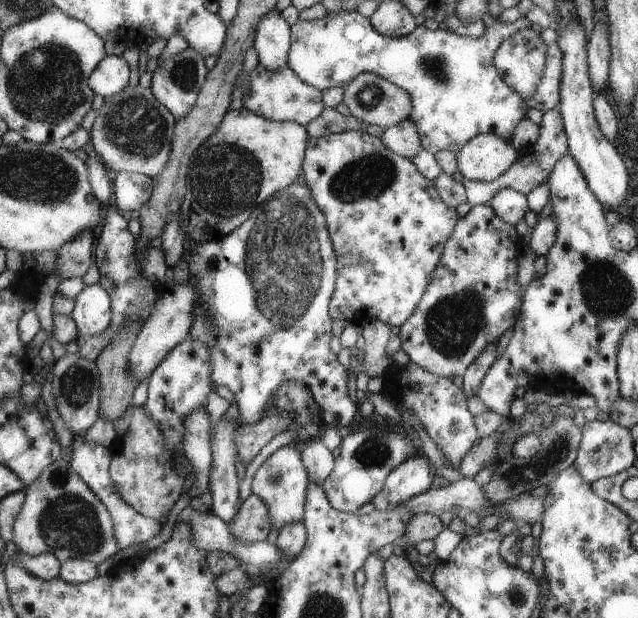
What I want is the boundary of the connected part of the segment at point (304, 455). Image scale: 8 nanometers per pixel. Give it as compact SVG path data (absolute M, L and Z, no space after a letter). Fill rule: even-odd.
M320 438L305 440L298 445L298 448L310 481L321 486L334 466L331 451L323 445Z

